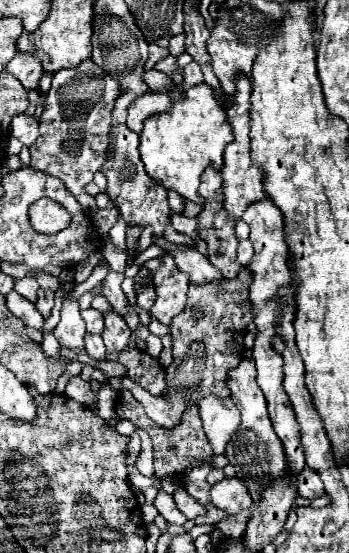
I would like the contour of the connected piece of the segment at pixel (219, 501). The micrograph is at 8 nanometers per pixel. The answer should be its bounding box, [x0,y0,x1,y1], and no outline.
[210,477,252,515]

